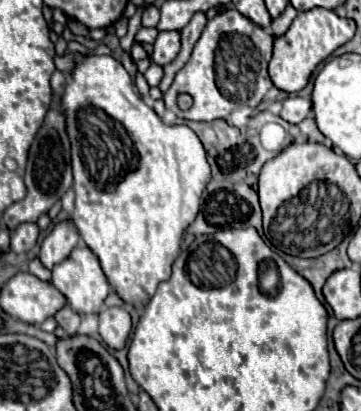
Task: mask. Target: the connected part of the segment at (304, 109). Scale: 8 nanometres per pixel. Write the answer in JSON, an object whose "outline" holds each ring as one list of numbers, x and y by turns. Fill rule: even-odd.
{"outline":[[288,96,282,102,282,112,278,114,280,118,284,118,290,124,300,124,304,118,308,118,312,114,312,104,308,98,300,98,300,96]]}

